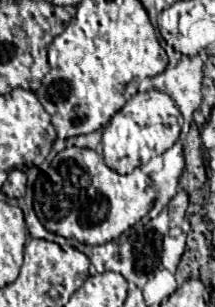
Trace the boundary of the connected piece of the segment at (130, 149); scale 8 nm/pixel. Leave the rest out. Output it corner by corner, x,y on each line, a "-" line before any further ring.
145,91
145,93
135,93
121,111
117,111
107,127
103,129
103,157
105,163
117,171
117,173
131,173
135,167
145,165
153,155
165,153
169,147
179,137
181,125
179,125
179,107
175,101
157,91

